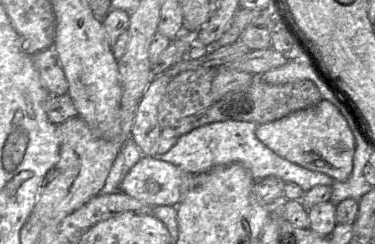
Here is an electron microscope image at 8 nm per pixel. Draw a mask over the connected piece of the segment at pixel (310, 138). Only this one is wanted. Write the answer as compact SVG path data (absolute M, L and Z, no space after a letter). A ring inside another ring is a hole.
M327 100L258 125L256 136L277 155L306 169L327 174L335 181L345 182L351 175L355 137L340 110Z

